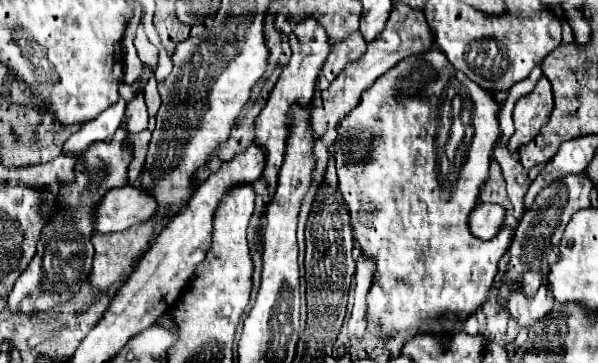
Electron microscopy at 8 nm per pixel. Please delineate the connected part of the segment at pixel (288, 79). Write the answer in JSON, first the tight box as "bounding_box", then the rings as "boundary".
{"bounding_box":[255,18,331,192],"boundary":[[[313,18],[301,20],[293,28],[293,32],[289,34],[289,44],[291,44],[291,52],[293,52],[289,58],[289,64],[283,66],[283,72],[281,72],[275,88],[271,90],[271,96],[269,96],[265,108],[261,110],[261,114],[255,120],[255,132],[257,132],[255,144],[263,146],[267,150],[267,164],[265,164],[263,176],[267,178],[271,192],[275,192],[277,174],[279,174],[279,168],[281,168],[283,156],[285,156],[285,138],[289,138],[289,122],[291,122],[289,120],[289,108],[293,104],[305,106],[313,100],[315,84],[317,84],[319,74],[321,74],[321,66],[331,52],[331,44],[329,44],[329,36],[327,36],[325,28],[321,28]]]}

